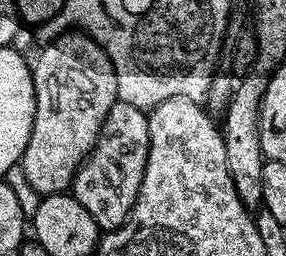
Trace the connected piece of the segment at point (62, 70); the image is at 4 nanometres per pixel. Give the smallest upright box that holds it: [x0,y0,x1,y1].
[22,32,119,196]

